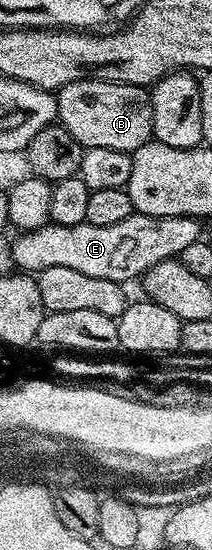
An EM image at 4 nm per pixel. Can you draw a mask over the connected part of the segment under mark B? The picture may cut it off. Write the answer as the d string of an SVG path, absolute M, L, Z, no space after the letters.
M84 77L56 90L57 121L78 141L82 149L108 147L111 151L132 154L153 140L150 90L118 81Z

